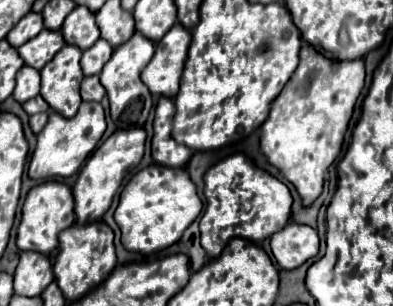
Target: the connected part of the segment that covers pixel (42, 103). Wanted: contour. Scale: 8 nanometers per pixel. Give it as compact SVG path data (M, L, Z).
M36 96L36 98L28 100L28 102L24 102L22 106L24 106L24 110L26 110L30 116L32 116L32 114L38 114L38 112L48 112L48 110L50 110L50 106L46 104L46 100L44 100L42 96Z

